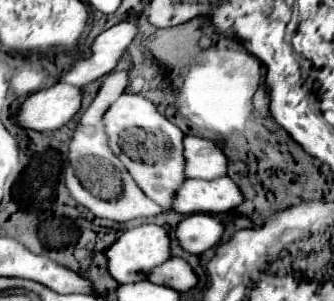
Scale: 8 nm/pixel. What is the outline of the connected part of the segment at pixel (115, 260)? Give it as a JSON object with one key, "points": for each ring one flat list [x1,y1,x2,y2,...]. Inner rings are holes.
{"points":[[139,225,133,227,129,231,125,231,115,243,113,247,109,247,105,251,107,255,107,267,109,273,119,281,119,283,137,283,137,281,147,281,149,271,163,265,165,261,169,261,173,257,171,253,171,237,169,233,159,227,159,225]]}

